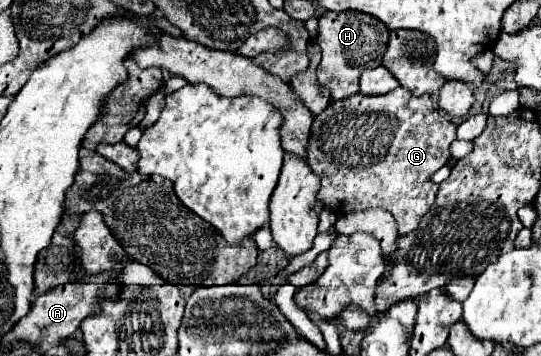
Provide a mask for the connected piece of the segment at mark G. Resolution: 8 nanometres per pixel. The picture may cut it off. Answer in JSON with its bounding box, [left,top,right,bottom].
[308,86,456,234]

